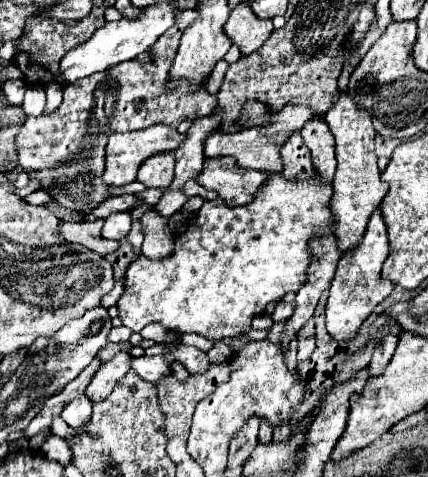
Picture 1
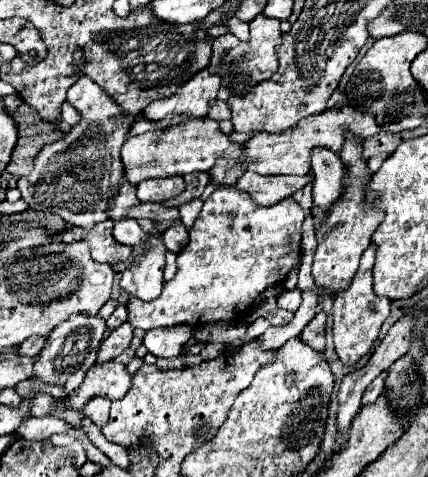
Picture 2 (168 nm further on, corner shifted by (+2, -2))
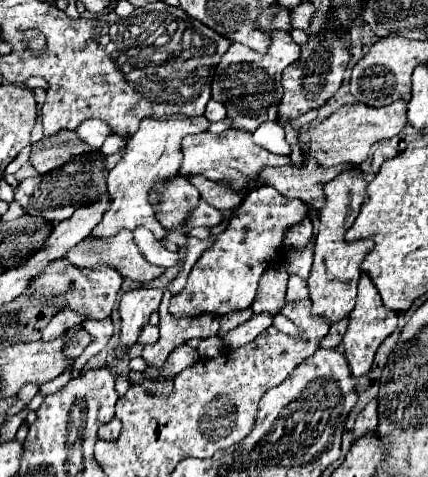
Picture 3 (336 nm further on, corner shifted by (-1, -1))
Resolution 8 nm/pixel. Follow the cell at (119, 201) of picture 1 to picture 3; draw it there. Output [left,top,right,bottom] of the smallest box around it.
[185,201,225,229]

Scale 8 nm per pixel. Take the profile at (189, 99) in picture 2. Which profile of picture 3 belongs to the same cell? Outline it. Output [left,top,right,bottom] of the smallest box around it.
[89,117,209,239]

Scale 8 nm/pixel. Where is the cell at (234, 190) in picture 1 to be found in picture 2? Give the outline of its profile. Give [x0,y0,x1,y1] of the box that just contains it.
[234,170,310,206]

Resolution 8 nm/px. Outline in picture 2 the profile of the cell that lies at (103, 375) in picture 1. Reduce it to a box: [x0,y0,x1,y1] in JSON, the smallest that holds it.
[84,396,110,426]

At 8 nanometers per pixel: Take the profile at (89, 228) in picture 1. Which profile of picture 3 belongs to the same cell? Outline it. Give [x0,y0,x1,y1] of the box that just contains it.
[69,231,165,283]

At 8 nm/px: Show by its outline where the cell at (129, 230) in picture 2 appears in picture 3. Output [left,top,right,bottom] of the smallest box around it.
[133,227,181,269]

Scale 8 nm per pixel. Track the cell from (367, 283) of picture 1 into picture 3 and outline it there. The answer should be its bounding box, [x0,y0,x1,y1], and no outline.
[343,273,397,377]

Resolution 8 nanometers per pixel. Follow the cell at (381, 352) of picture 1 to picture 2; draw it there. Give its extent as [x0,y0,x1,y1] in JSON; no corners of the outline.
[362,372,386,404]

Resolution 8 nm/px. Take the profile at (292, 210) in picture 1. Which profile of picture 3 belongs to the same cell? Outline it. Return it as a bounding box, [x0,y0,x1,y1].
[169,185,307,317]

